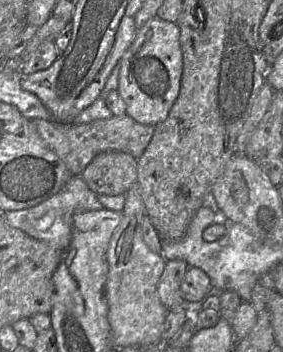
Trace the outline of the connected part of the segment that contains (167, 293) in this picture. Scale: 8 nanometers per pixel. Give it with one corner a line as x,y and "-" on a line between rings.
184,260
166,262
157,286
157,293
160,301
169,311
186,305
181,292
181,284
189,268
190,266

